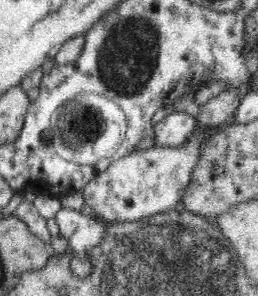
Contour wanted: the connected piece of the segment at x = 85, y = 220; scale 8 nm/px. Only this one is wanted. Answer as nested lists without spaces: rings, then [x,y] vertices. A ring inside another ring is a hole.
[[[62,208],[55,216],[60,235],[68,242],[73,253],[89,252],[100,244],[107,232],[108,223],[79,210]]]

